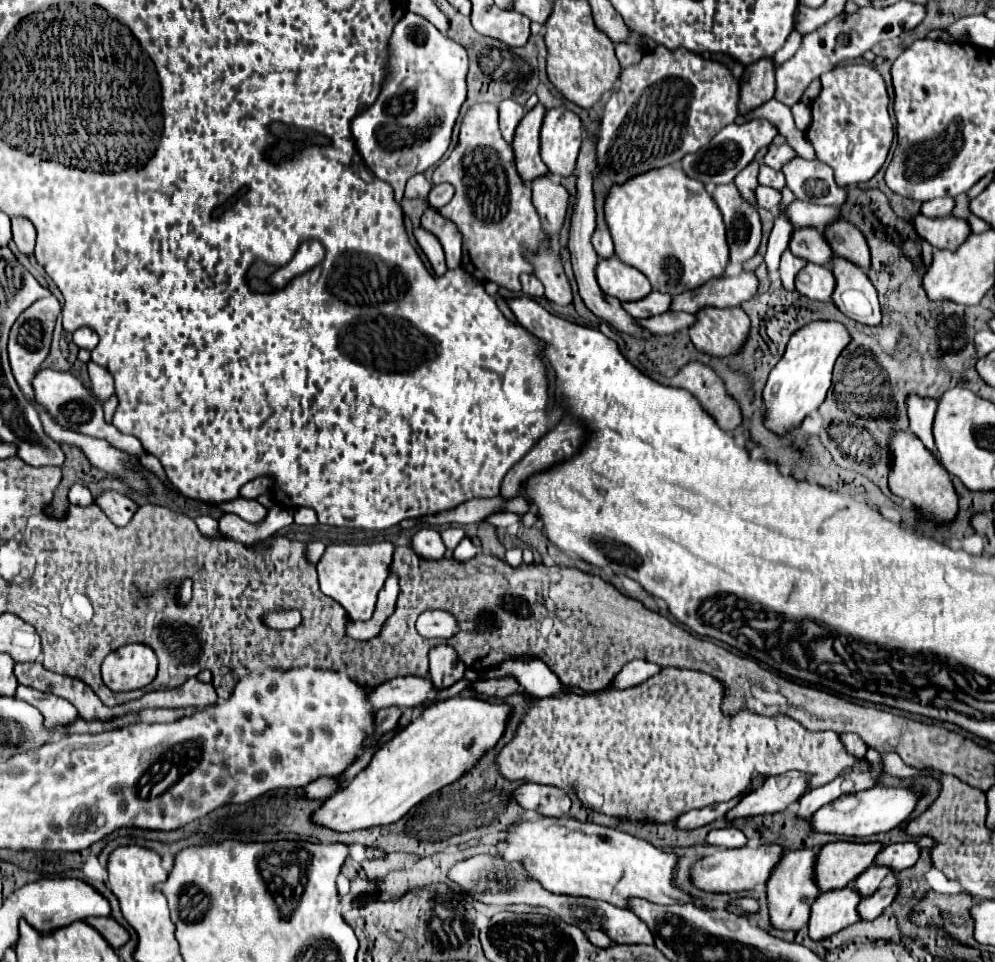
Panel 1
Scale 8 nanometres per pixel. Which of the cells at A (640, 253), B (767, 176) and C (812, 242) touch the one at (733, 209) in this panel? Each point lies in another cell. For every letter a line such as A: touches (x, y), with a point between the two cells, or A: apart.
A: touches (724, 224)
B: apart
C: apart

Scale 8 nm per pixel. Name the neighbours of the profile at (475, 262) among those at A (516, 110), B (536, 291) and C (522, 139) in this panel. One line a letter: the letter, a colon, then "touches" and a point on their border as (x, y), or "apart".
A: touches (499, 128)
B: touches (520, 281)
C: touches (515, 167)

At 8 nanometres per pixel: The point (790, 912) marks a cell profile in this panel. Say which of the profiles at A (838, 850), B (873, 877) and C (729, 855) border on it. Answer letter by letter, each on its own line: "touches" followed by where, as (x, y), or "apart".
A: touches (815, 874)
B: apart
C: touches (774, 869)

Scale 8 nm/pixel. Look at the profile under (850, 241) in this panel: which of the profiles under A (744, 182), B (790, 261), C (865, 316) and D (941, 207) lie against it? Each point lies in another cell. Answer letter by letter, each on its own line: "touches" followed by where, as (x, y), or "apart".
A: apart
B: apart
C: touches (851, 261)
D: apart

